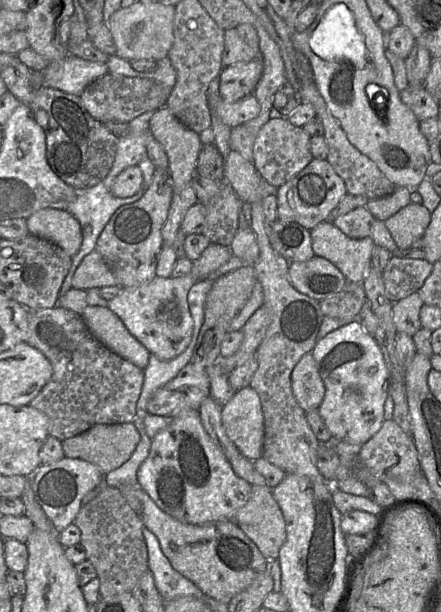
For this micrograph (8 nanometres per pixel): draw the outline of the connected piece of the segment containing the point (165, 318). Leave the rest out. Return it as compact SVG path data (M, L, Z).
M210 244L199 259L193 261L191 271L180 277L155 276L149 283L135 288L122 288L112 299L108 300L107 307L115 313L125 327L149 352L161 360L171 360L181 354L189 345L193 332L193 319L190 314L187 295L190 288L197 282L206 279L213 272L225 265L233 256L231 248L219 244Z

